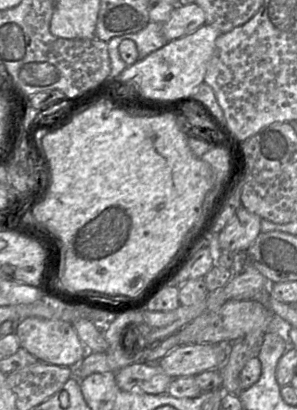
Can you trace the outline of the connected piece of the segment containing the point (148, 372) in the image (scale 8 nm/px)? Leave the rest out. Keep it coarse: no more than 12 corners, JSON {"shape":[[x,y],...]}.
{"shape":[[157,363],[115,372],[120,389],[166,393],[173,379]]}

